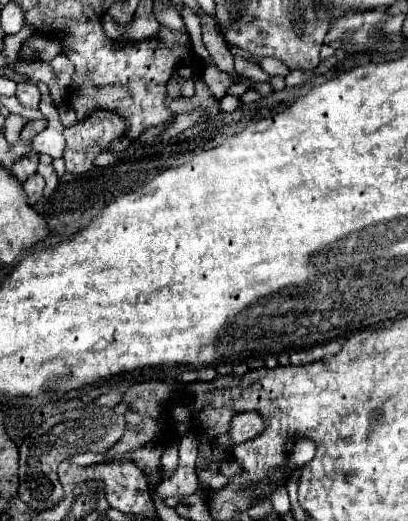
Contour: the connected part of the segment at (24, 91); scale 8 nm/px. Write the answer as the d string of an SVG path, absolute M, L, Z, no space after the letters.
M18 84L18 90L16 90L16 98L20 100L20 104L24 106L30 106L30 108L38 108L38 102L40 102L40 90L34 86L34 84Z

